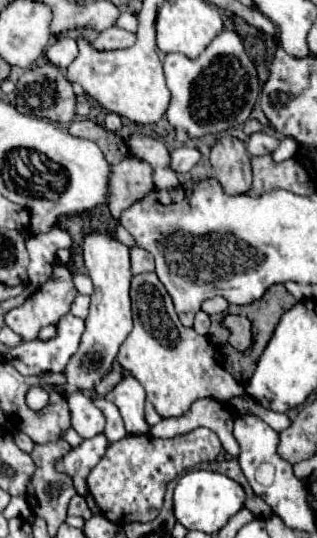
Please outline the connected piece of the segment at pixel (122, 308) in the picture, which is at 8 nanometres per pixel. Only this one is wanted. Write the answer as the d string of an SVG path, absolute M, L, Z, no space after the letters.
M92 233L84 239L84 263L88 269L88 275L94 283L94 293L92 293L92 305L90 305L90 315L86 317L86 331L82 335L78 351L72 355L68 361L64 375L66 383L64 385L54 385L50 389L44 387L30 387L26 393L26 405L42 413L44 407L50 405L50 393L58 393L64 399L72 395L74 391L90 391L100 383L110 371L112 363L116 361L118 347L124 343L128 333L132 331L132 309L130 309L130 255L128 247L122 245L118 239L104 237L102 233Z

